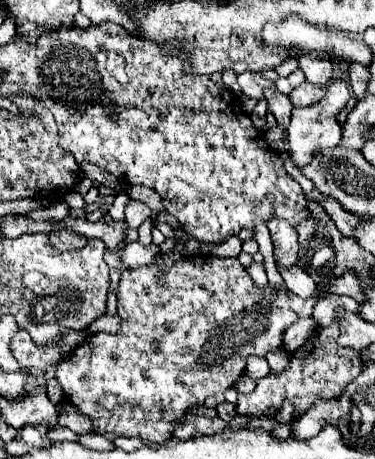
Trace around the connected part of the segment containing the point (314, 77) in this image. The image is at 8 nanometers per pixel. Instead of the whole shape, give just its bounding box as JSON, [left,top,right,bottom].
[299,52,333,86]

